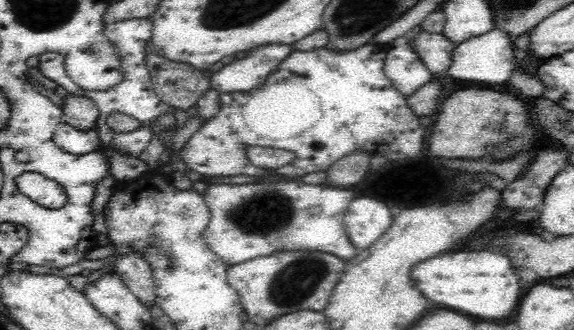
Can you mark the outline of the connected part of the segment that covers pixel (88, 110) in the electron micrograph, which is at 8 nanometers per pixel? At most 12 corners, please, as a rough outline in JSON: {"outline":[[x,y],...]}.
{"outline":[[69,94],[60,107],[62,122],[95,129],[97,105],[87,97]]}

